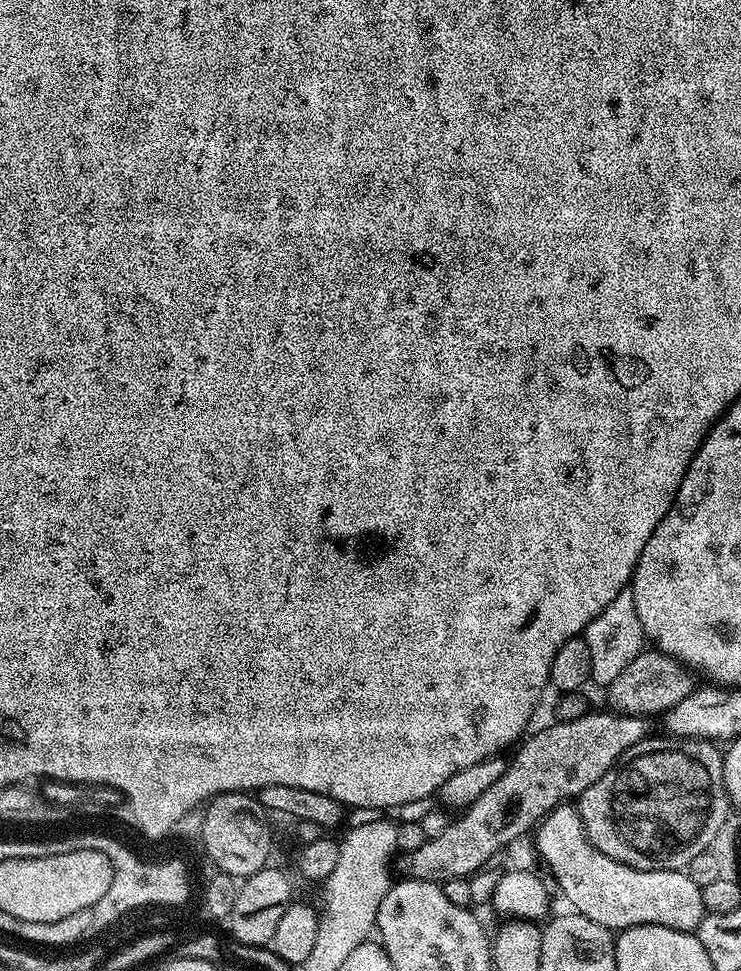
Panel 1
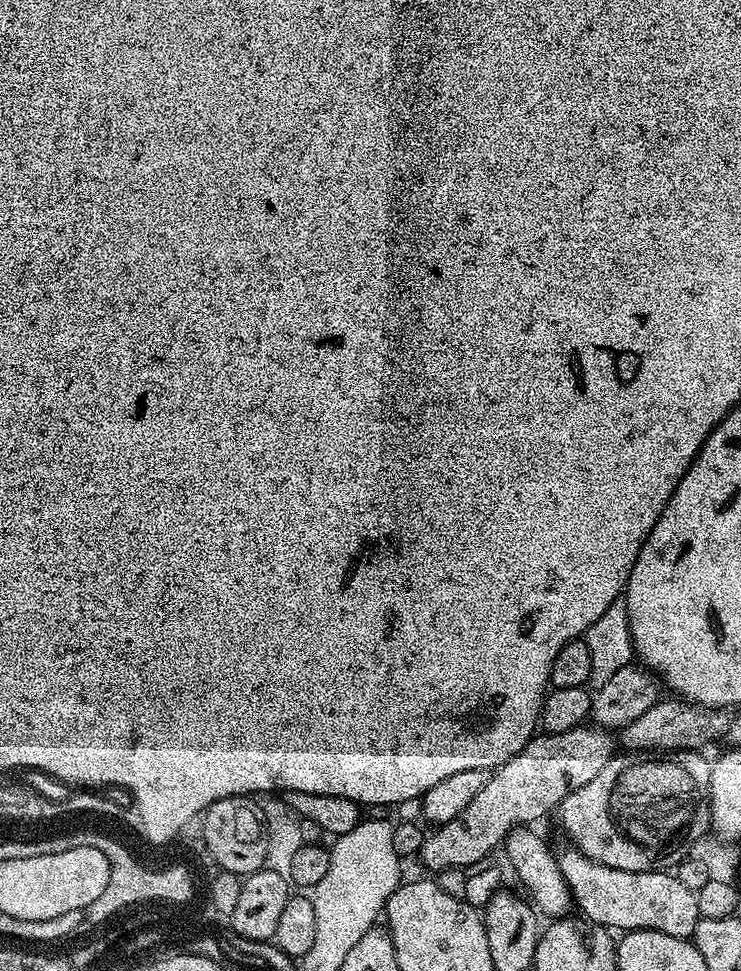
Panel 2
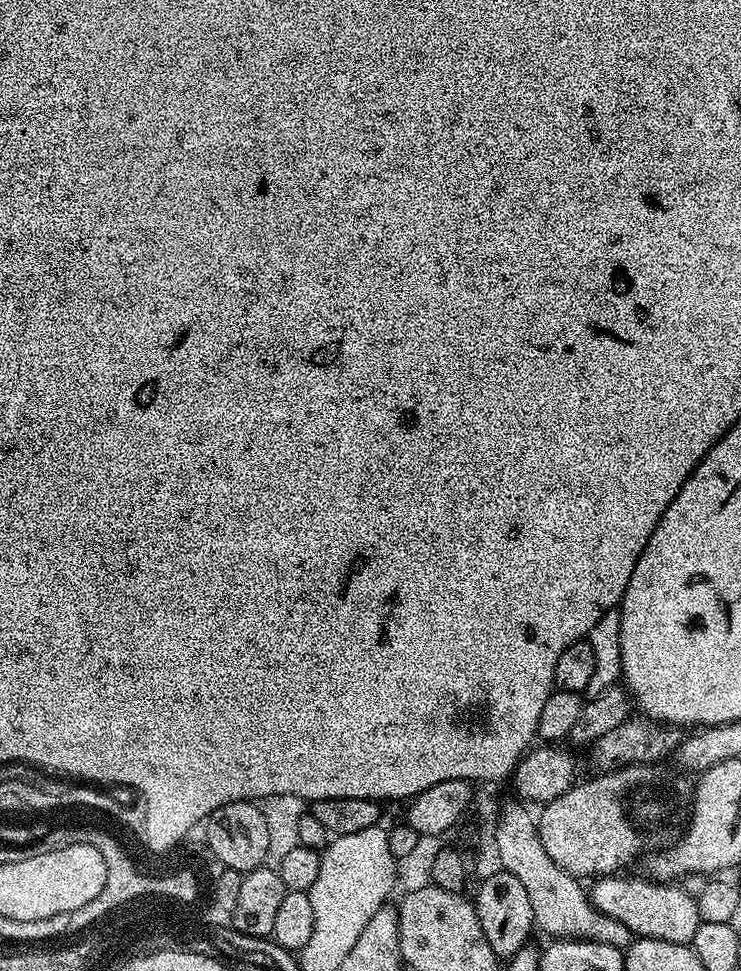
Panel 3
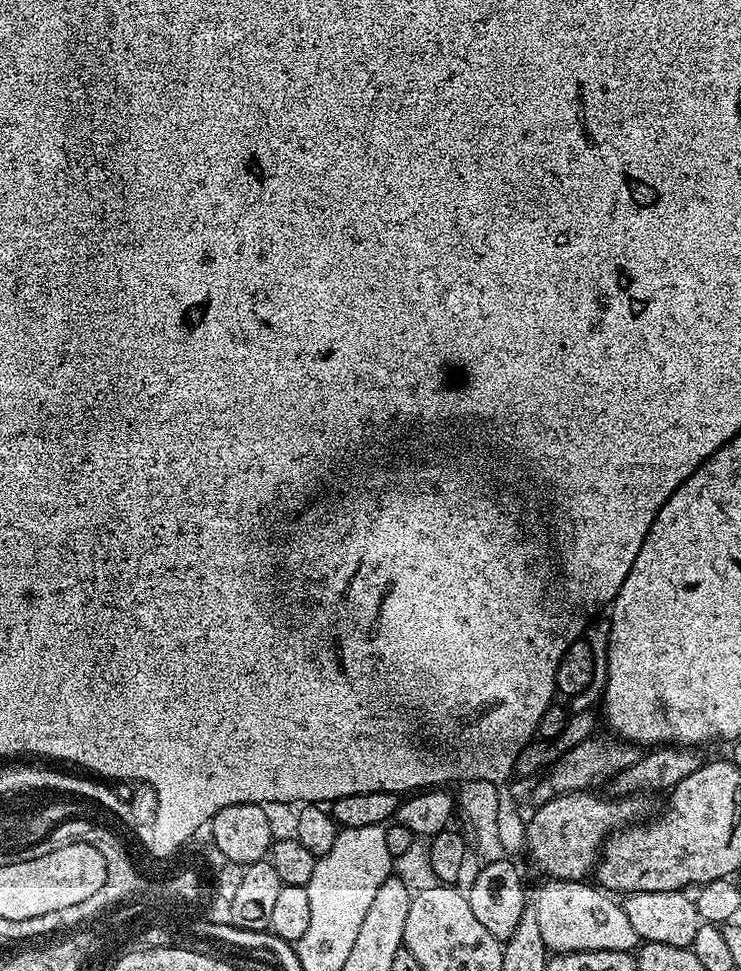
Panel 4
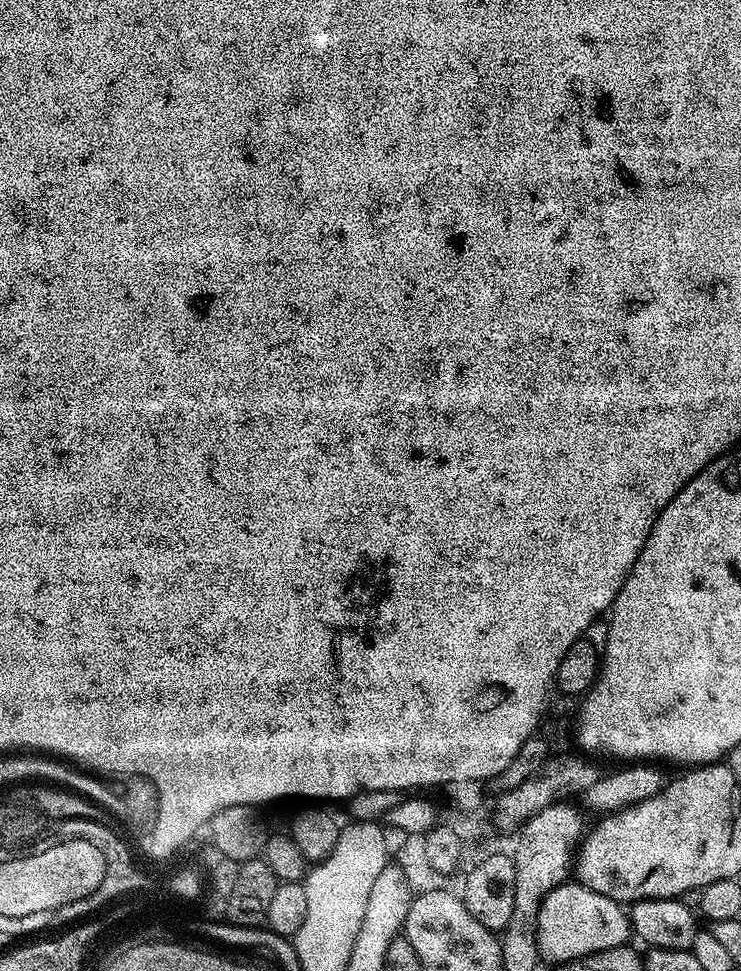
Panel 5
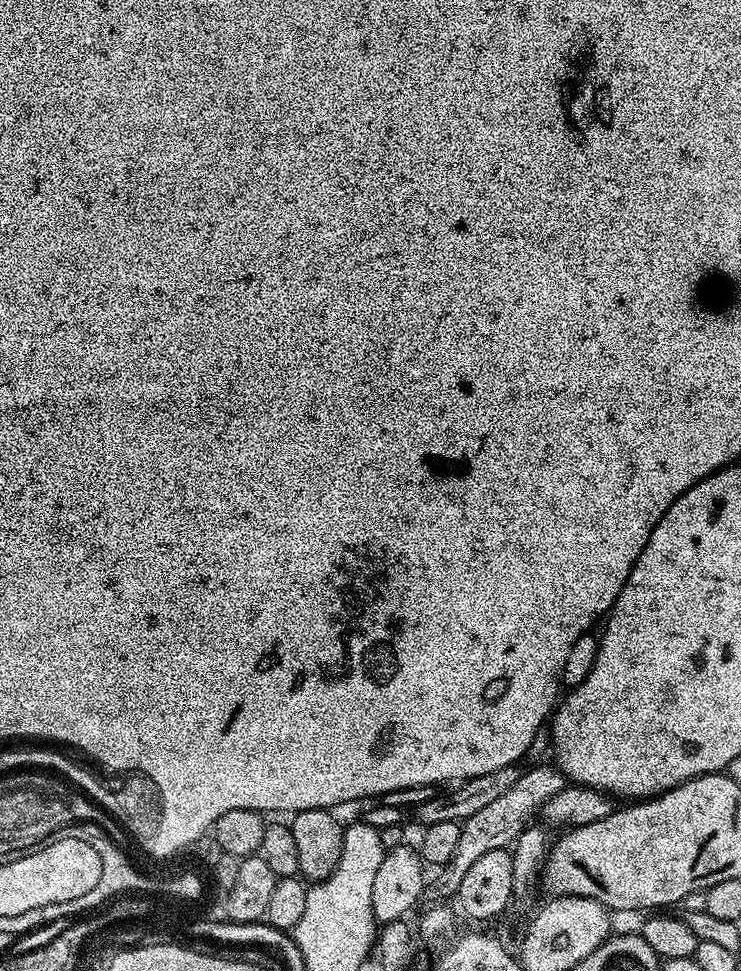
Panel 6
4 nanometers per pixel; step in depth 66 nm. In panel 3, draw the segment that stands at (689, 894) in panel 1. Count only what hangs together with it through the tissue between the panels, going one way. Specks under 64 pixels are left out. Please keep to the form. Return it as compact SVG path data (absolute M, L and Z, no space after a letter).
M613 874L599 877L593 883L596 885L590 888L592 905L602 914L622 922L622 926L626 926L632 931L633 937L654 938L662 942L691 945L694 934L698 934L698 926L702 922L698 914L696 898L687 895L680 886L672 882L657 882L652 878L647 878L648 880L635 880L632 876L624 875L628 874Z

